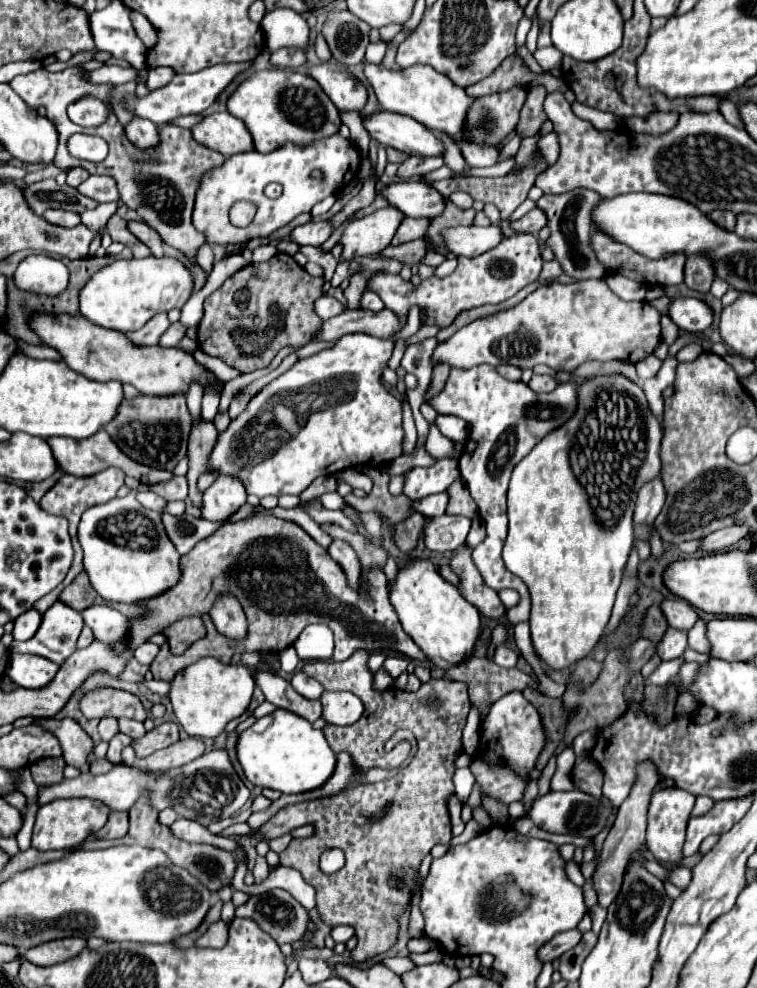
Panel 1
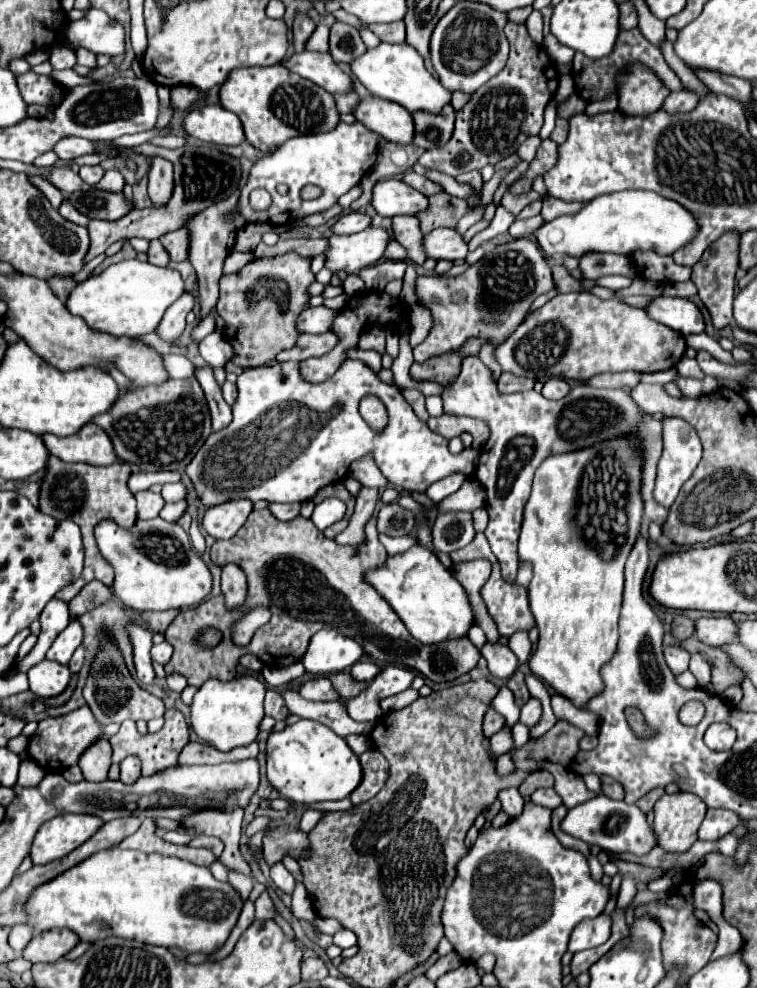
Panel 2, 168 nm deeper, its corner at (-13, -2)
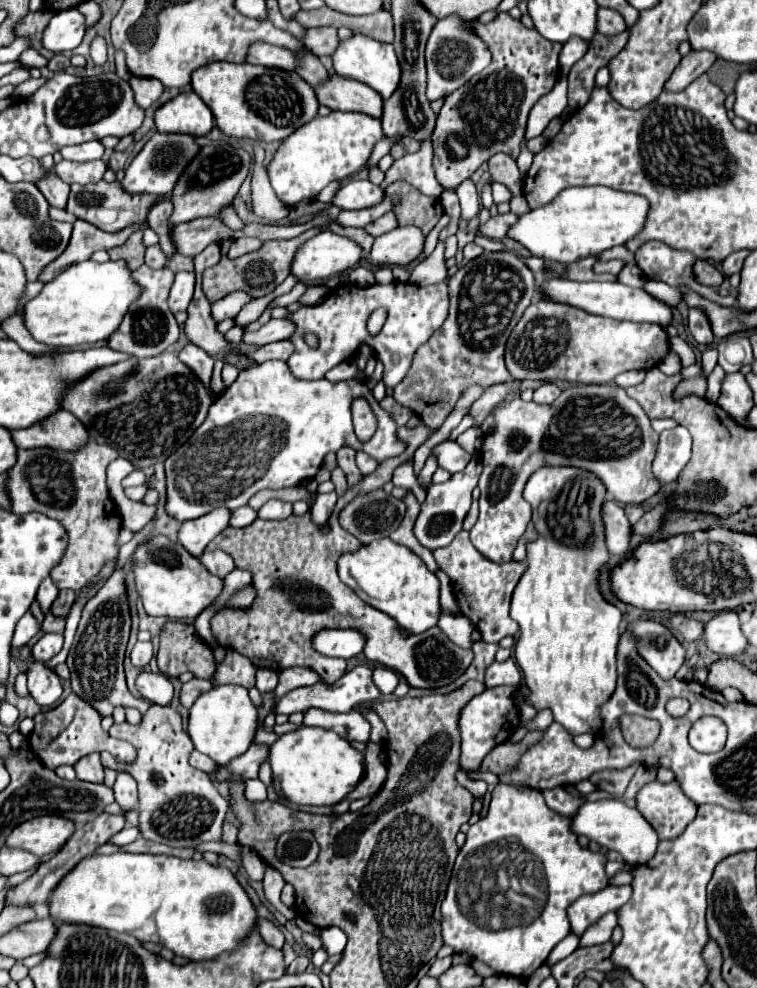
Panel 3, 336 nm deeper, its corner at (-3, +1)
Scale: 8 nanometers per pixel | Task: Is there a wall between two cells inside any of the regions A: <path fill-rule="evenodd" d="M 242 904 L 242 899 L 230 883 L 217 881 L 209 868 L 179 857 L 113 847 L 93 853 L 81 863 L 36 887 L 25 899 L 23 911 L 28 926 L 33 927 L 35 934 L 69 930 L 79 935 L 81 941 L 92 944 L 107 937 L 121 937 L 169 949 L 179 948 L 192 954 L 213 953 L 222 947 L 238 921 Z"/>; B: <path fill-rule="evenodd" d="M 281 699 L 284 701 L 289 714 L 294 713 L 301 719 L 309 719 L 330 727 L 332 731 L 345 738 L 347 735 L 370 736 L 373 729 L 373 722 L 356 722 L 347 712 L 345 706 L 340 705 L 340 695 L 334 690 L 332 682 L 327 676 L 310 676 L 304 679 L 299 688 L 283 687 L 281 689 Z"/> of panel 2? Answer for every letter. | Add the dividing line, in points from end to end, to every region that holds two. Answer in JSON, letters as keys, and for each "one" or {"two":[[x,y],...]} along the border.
{"A":"one","B":{"two":[[298,689],[305,698],[312,700],[338,700]]}}

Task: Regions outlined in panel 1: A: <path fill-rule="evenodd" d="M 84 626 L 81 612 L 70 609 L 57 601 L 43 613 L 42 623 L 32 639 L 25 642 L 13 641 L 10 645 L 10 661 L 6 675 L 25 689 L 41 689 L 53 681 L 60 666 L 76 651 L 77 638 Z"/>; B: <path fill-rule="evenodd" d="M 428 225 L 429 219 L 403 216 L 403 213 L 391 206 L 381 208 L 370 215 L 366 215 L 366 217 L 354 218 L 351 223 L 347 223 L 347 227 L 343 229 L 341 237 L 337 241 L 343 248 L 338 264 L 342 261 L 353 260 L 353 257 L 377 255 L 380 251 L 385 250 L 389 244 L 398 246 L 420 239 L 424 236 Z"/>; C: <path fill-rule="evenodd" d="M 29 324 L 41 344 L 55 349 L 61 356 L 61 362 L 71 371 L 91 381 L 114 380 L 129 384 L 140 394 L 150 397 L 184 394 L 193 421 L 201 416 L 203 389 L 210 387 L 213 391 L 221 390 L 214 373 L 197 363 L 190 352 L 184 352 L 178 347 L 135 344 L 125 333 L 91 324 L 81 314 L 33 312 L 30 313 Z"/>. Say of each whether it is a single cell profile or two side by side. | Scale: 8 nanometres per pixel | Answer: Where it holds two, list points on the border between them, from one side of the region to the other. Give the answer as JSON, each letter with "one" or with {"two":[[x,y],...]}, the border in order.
{"A":{"two":[[11,653],[18,651],[38,654],[48,660],[52,660],[59,666]]},"B":{"two":[[404,216],[390,240],[391,243]]},"C":{"two":[[203,388],[194,380],[183,393]]}}

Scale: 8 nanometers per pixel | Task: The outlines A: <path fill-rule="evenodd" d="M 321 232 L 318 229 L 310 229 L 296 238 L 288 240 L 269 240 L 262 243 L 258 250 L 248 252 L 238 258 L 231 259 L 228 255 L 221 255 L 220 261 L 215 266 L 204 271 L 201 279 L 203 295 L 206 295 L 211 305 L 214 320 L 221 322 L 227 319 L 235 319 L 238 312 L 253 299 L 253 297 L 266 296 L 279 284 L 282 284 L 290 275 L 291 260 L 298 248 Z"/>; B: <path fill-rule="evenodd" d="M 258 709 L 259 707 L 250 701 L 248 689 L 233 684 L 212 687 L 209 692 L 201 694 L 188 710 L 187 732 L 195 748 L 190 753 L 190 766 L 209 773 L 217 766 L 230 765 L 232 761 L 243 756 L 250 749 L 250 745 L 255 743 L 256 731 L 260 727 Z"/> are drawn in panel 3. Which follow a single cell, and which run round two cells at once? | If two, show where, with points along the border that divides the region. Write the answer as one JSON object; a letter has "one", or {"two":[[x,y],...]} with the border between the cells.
{"A":{"two":[[252,297],[245,290],[235,289],[217,299],[211,305]]},"B":{"two":[[195,749],[207,755],[217,765]]}}

